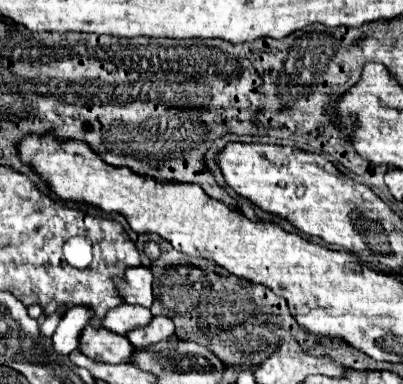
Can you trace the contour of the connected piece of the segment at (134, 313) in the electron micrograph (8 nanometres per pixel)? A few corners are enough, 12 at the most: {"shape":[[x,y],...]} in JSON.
{"shape":[[120,304],[104,328],[124,336],[152,320],[148,308]]}

